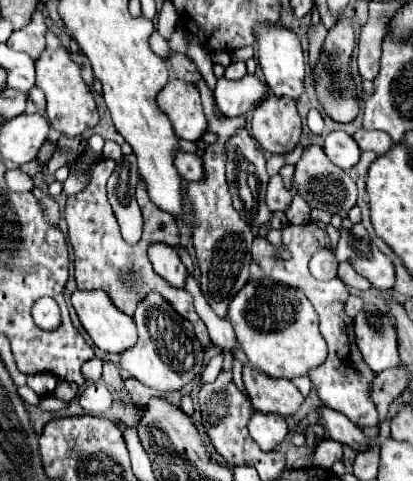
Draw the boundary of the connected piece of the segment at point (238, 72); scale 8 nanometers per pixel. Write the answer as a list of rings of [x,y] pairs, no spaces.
[[[232,62],[224,74],[224,78],[228,78],[228,80],[240,80],[244,76],[246,76],[246,64],[244,62]]]

